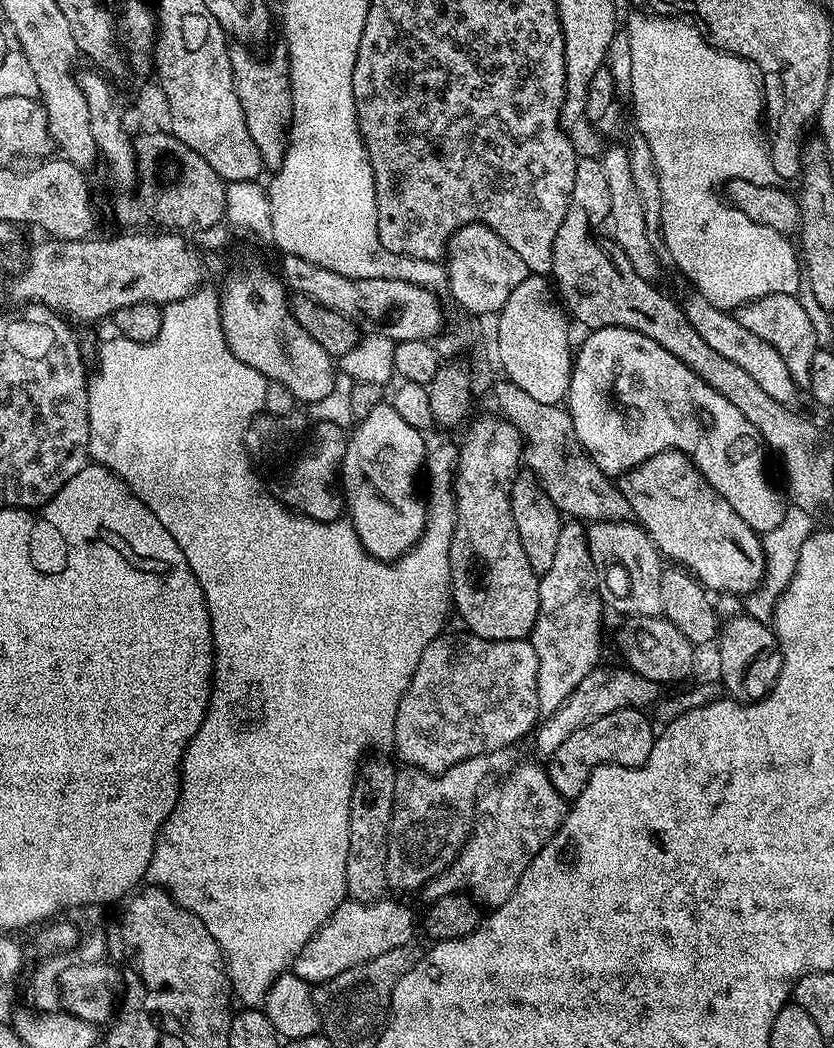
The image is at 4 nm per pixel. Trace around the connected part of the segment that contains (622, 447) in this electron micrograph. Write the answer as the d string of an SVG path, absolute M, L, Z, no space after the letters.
M593 328L587 335L588 337L581 342L580 349L575 349L574 359L570 364L566 409L570 418L573 419L577 442L598 464L598 468L611 478L619 478L625 472L629 472L631 468L637 468L639 464L646 462L649 456L666 450L680 452L683 456L689 456L696 469L706 478L706 482L710 482L710 486L714 486L714 490L718 490L718 494L722 494L722 498L726 498L726 502L730 502L730 506L734 506L734 514L738 514L738 518L742 518L742 522L746 522L746 526L750 526L755 532L761 534L774 530L774 526L778 526L778 522L782 522L786 500L783 495L780 497L772 489L772 484L768 481L763 466L760 465L762 441L758 430L754 430L754 426L750 426L750 422L746 422L746 418L742 418L741 412L731 402L726 402L726 398L722 398L722 394L718 394L718 390L710 390L710 386L706 386L706 382L702 382L702 378L698 378L698 374L694 374L694 370L690 370L690 366L678 362L678 358L674 358L674 354L670 354L670 350L662 350L662 346L658 346L658 342L654 342L654 338L646 338L646 334L638 334L638 330L626 330L625 328Z

